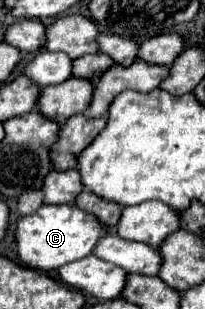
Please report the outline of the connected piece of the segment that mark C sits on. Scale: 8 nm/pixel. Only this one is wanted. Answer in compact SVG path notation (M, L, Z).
M44 204L38 212L24 216L18 222L16 230L16 242L18 242L18 256L22 262L30 268L38 270L58 270L60 266L80 260L88 254L92 254L96 242L102 236L108 236L112 228L102 224L96 216L90 212L80 210L76 204L58 204L58 206L48 206Z

